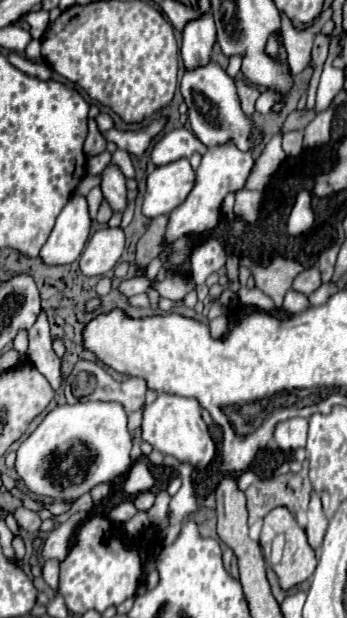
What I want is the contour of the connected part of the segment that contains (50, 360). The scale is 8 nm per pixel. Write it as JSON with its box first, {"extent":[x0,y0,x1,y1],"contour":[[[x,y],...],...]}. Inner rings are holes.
{"extent":[26,312,62,390],"contour":[[[44,312],[36,320],[36,324],[28,330],[28,334],[30,334],[30,346],[28,346],[26,356],[34,362],[38,372],[46,376],[50,386],[58,390],[62,384],[62,364],[60,364],[60,358],[52,350],[50,328],[48,328],[48,320]]]}

